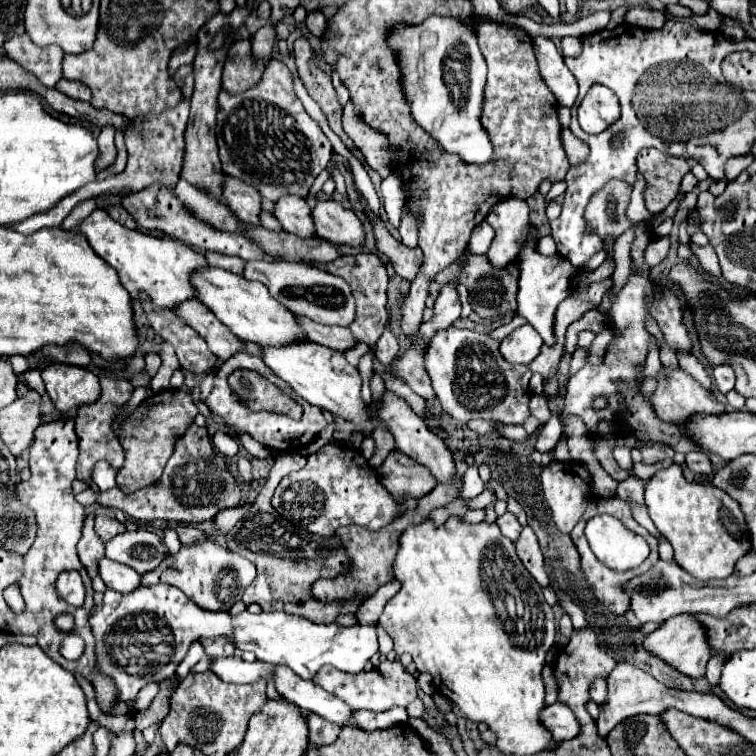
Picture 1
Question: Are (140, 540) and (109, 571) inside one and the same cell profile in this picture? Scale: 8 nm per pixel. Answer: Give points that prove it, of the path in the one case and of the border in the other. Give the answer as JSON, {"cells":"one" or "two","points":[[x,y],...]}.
{"cells":"two","points":[[105,556],[108,559],[111,559],[112,561],[123,563],[128,567],[134,568],[134,571],[137,571],[141,576]]}

